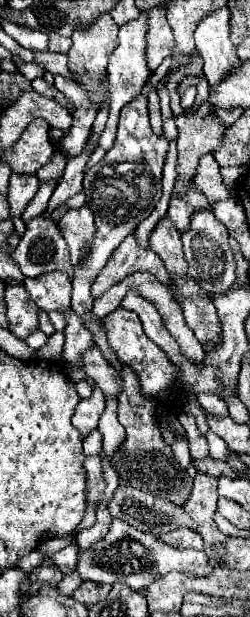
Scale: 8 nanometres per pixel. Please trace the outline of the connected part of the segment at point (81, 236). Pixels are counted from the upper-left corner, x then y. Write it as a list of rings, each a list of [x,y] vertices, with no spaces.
[[[87,206],[69,210],[59,220],[59,228],[61,228],[61,232],[69,244],[73,264],[79,264],[81,256],[85,256],[91,250],[91,242],[93,242],[93,234],[95,234],[91,210]]]

